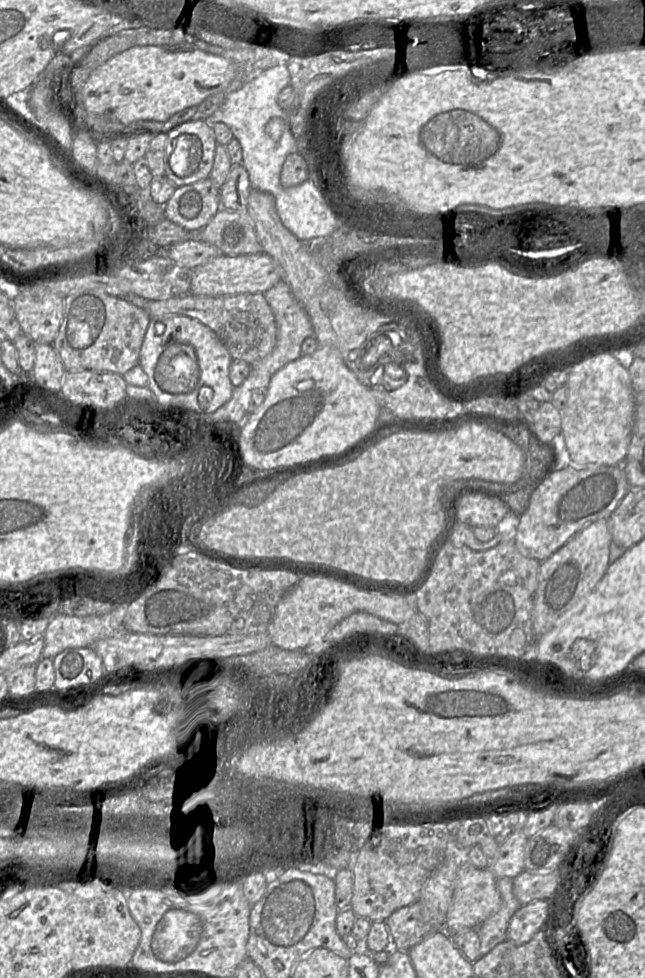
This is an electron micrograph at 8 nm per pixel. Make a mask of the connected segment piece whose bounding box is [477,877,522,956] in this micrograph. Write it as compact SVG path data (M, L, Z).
M497 878L496 887L502 899L501 908L477 928L481 956L487 955L496 945L507 940L509 921L522 906L513 893L513 879Z

